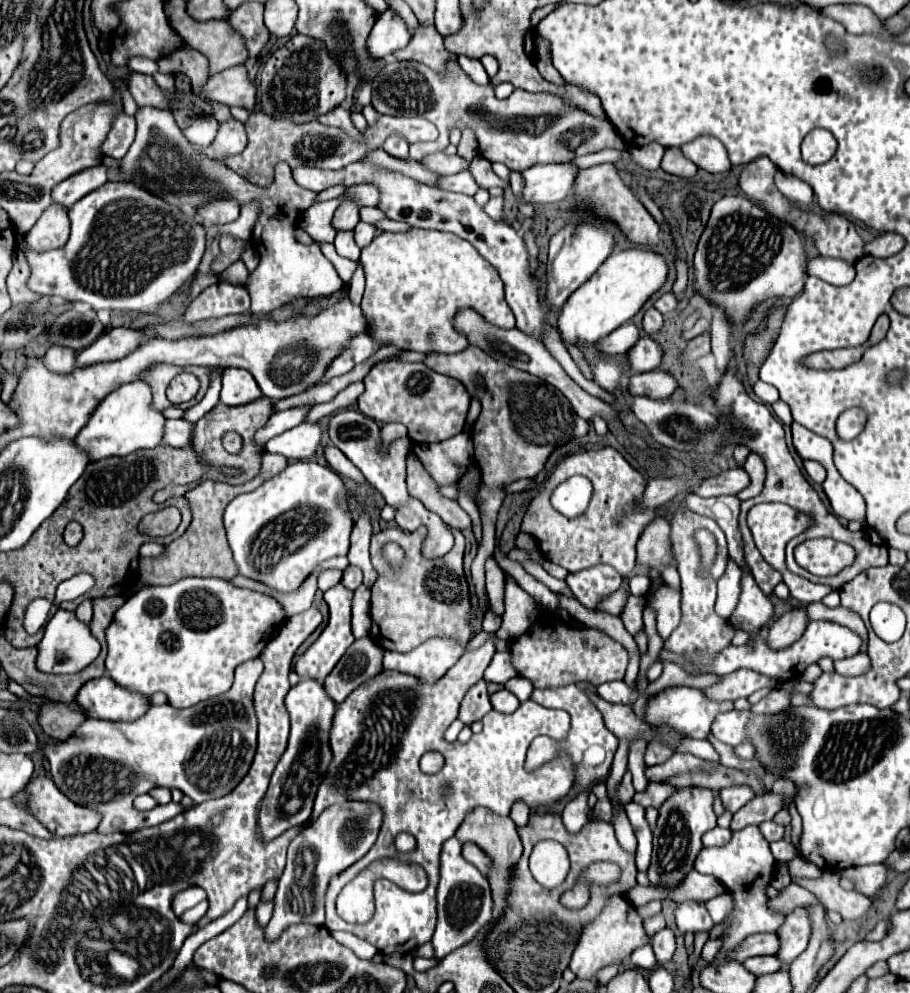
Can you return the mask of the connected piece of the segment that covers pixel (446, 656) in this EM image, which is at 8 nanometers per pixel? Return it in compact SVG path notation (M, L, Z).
M430 639L410 653L384 653L384 669L416 677L420 683L436 683L464 653L464 645L446 639Z

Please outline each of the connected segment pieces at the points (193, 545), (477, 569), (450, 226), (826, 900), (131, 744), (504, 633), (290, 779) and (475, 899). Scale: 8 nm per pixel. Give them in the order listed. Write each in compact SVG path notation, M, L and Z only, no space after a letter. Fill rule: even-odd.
M264 451L260 455L260 473L252 481L248 481L244 485L238 485L238 487L232 487L228 483L208 479L208 481L200 483L198 487L190 489L186 493L190 511L192 513L202 513L202 515L192 515L192 523L184 531L184 535L174 539L170 545L166 545L166 549L164 549L164 553L160 557L140 559L142 583L144 585L170 585L170 583L174 583L178 579L184 579L184 577L206 577L206 575L208 577L220 577L220 579L232 579L238 573L238 569L234 565L232 551L228 547L226 531L224 531L224 525L222 525L224 509L236 497L236 493L254 491L266 477L270 477L274 473L280 473L286 465L288 465L288 461L282 455L272 455L272 453ZM208 561L214 561L214 565L210 565L210 569L206 565Z
M466 347L458 353L438 353L428 351L424 363L456 381L460 381L472 399L478 399L482 411L472 427L474 443L474 463L482 473L484 487L478 491L482 501L482 523L484 523L484 541L478 549L478 555L472 563L472 583L478 595L480 609L486 609L486 587L484 587L484 561L494 551L494 521L496 513L506 497L502 485L516 479L528 479L538 475L544 469L548 455L562 443L572 437L584 437L588 433L588 423L574 415L570 403L558 389L538 381L538 377L518 371L510 365L502 365L486 355L478 347Z
M350 163L336 171L324 171L314 167L298 167L292 171L294 181L302 185L304 189L310 189L314 193L320 193L332 185L360 185L368 183L374 185L380 191L380 201L376 207L392 221L404 221L412 227L420 229L438 229L438 231L450 231L468 243L474 245L474 249L500 273L500 279L504 283L506 303L510 305L512 313L516 315L516 327L522 329L528 335L534 335L542 339L542 325L546 323L546 309L538 301L538 289L534 283L534 275L530 271L530 255L526 249L524 239L506 223L494 221L484 213L484 209L474 201L474 197L468 197L464 193L450 193L442 191L438 187L424 185L420 181L414 181L412 177L406 177L402 173L394 173L390 169L372 165L372 163Z
M824 871L818 879L798 879L798 885L814 893L826 909L838 911L844 921L854 921L870 909L870 899L858 891L846 891L840 887L838 871Z
M252 659L238 665L236 679L230 691L188 709L174 709L168 703L160 707L150 707L140 719L132 723L112 723L112 721L106 723L98 719L86 719L74 731L74 735L70 735L70 739L58 741L46 749L46 757L50 761L52 779L56 787L74 803L86 805L102 813L102 823L98 827L100 833L106 831L134 833L138 829L164 823L164 805L156 805L150 811L137 811L132 807L132 801L138 795L148 793L152 787L180 789L194 803L228 795L246 777L256 753L258 721L254 715L252 693L262 671L264 671L262 659Z
M514 579L506 581L506 611L502 615L502 627L498 629L498 637L512 641L514 637L522 635L534 617L540 611L540 603L536 603Z
M302 679L298 685L294 685L288 691L284 703L290 715L290 739L284 755L280 757L274 769L270 787L258 811L258 829L262 841L272 841L274 837L282 835L286 829L294 825L304 825L310 819L318 785L322 783L322 777L326 775L326 769L330 765L328 735L336 705L326 695L322 683L314 679Z
M452 837L444 841L440 851L440 883L438 883L438 925L432 937L436 959L446 957L454 949L466 945L492 919L492 893L488 879L462 857L462 843Z

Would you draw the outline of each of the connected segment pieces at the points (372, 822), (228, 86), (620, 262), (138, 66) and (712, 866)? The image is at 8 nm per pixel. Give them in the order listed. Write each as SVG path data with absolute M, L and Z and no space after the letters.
M342 803L328 807L316 821L308 823L288 847L288 863L278 879L274 913L266 925L266 941L280 939L290 925L324 925L324 895L330 879L362 859L374 845L382 825L382 811L374 803Z
M244 65L230 67L210 77L204 87L204 95L230 107L242 107L248 111L252 111L256 105L256 85L248 77Z
M632 247L620 253L612 253L608 261L604 261L600 269L590 277L590 281L580 285L562 305L558 315L558 331L562 341L566 345L590 347L604 339L610 331L618 329L640 311L652 293L664 285L666 273L668 265L664 257L650 249Z
M130 57L126 61L126 65L128 65L128 69L132 69L136 73L146 73L146 75L154 75L158 71L156 63L150 61L148 57Z
M754 825L740 831L732 831L732 839L726 845L704 847L702 853L698 853L694 861L694 869L716 877L726 889L730 889L730 893L734 893L734 909L726 917L730 919L730 927L722 933L724 945L720 953L716 955L714 963L726 963L728 961L726 951L734 949L734 945L742 943L742 939L746 939L748 935L762 933L762 931L776 931L784 923L784 915L772 913L766 905L768 903L766 887L770 885L770 879L774 875L774 865L776 861L770 853L768 841L762 837L760 829Z

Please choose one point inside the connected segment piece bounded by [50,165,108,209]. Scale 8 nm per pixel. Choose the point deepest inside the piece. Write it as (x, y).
(66, 193)

